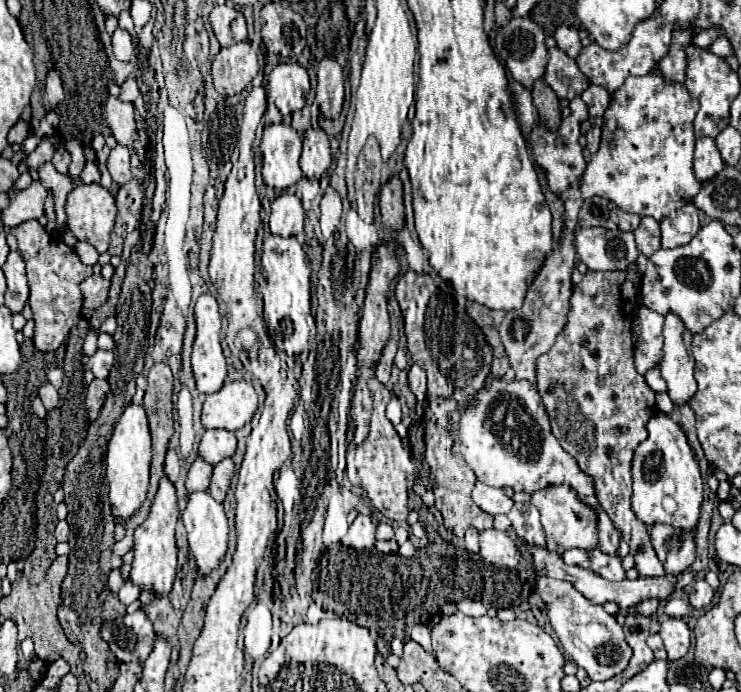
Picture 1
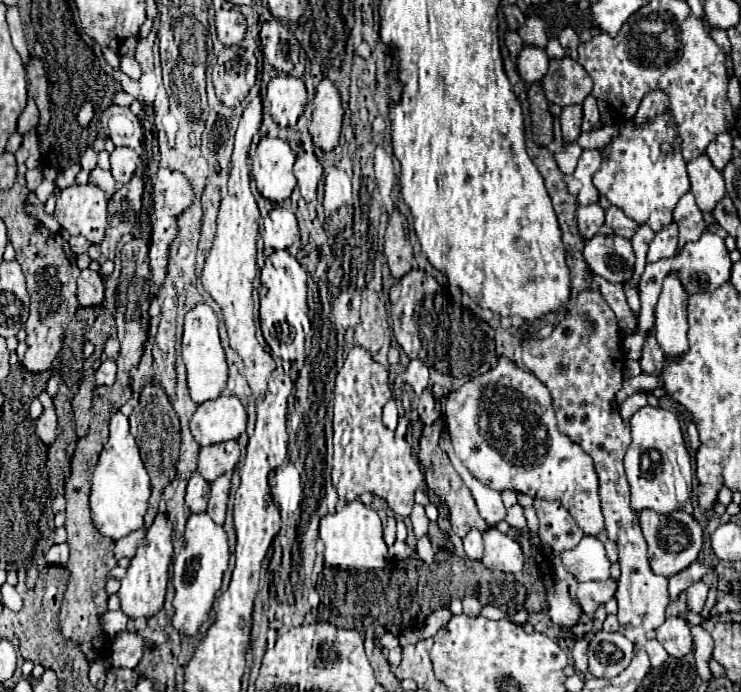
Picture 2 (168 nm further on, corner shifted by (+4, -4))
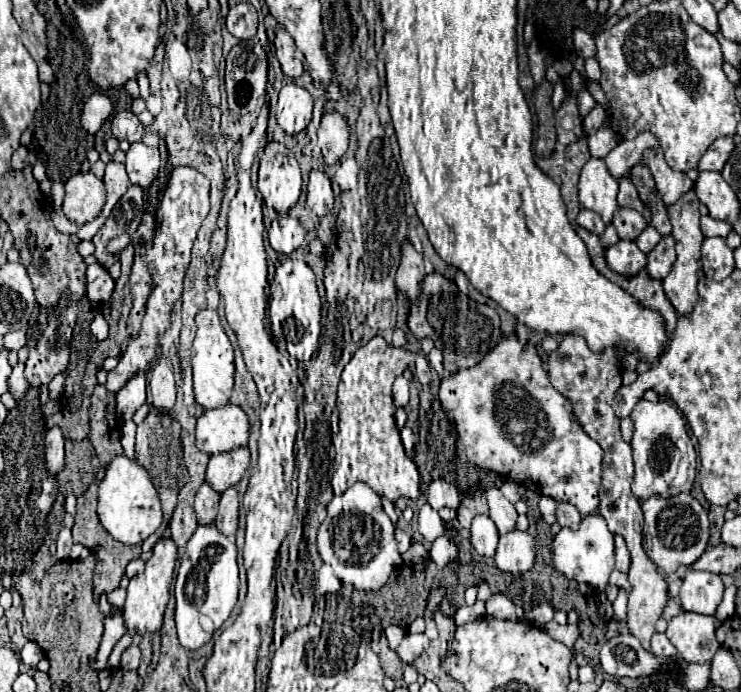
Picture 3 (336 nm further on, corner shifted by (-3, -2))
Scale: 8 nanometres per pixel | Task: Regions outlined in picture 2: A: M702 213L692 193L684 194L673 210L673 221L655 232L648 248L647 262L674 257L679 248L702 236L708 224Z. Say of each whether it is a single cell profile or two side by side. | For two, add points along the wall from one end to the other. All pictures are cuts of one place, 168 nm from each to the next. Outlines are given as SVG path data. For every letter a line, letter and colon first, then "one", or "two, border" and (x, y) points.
A: two, border (673, 221), (678, 226), (679, 247)

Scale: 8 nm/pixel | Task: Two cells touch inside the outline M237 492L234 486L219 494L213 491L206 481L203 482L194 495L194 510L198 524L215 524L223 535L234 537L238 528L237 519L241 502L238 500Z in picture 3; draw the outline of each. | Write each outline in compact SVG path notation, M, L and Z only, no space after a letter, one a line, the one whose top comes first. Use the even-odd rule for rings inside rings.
M203 482L194 495L194 510L198 524L209 526L214 524L219 512L220 494L213 491L209 484Z
M228 487L220 494L219 512L215 518L215 527L226 537L234 537L237 531L237 519L239 519L240 500L238 500L237 488Z

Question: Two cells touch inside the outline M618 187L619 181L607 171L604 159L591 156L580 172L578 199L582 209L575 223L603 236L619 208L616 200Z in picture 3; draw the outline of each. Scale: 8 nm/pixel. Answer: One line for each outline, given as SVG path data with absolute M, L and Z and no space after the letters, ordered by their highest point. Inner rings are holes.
M592 157L584 164L578 183L578 199L584 209L595 211L605 222L612 225L618 210L617 190L619 181L610 175L604 159Z
M582 208L580 213L576 217L576 224L583 229L587 229L591 233L603 236L606 226L605 222L601 220L601 216L597 215L595 211L590 211L589 209Z

